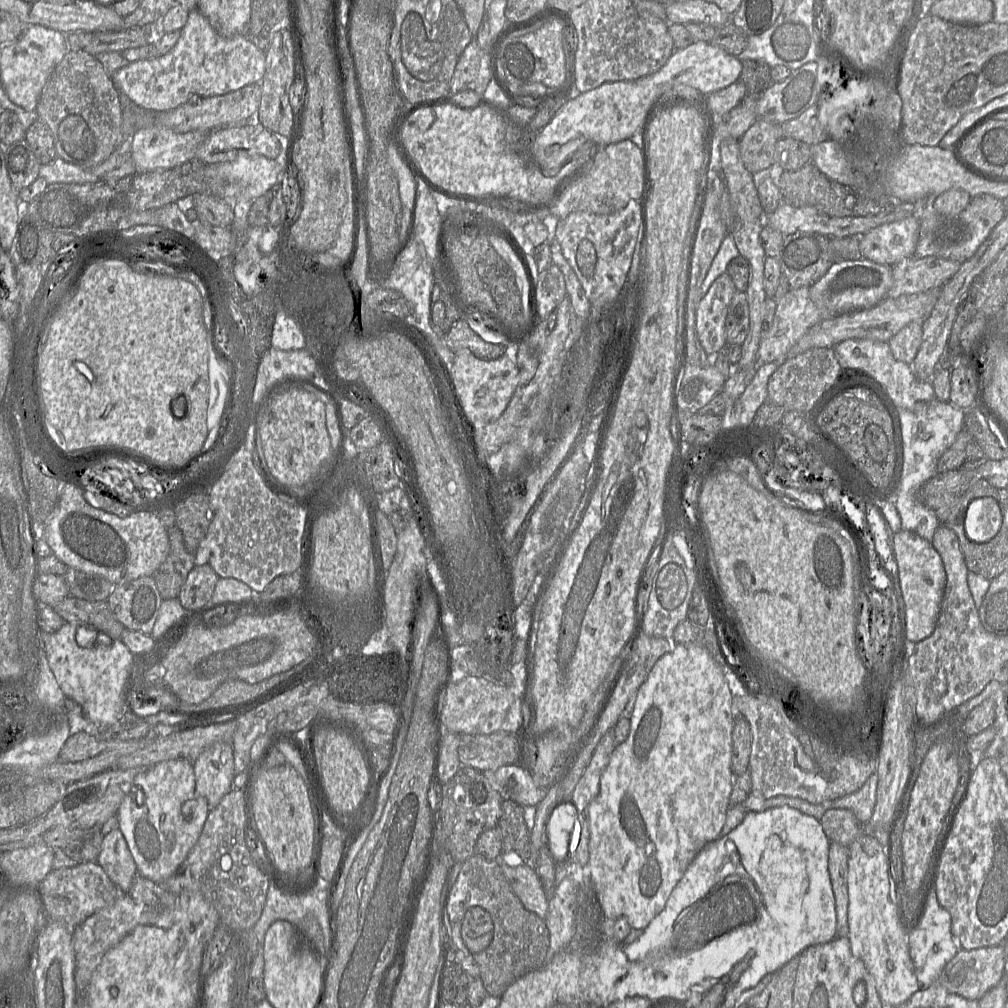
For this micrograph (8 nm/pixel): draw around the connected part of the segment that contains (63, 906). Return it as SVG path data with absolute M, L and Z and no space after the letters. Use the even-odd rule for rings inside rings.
M80 862L78 865L70 868L53 868L49 874L43 879L43 881L38 885L38 888L41 892L40 900L43 904L44 910L49 918L50 921L54 921L57 923L61 923L65 925L67 928L72 930L74 932L75 928L80 925L83 921L85 921L89 916L94 914L95 912L106 908L108 906L111 906L115 903L115 901L120 897L121 894L128 894L123 892L121 889L119 889L118 886L116 886L112 880L109 879L109 877L106 875L103 868L97 863L97 862Z

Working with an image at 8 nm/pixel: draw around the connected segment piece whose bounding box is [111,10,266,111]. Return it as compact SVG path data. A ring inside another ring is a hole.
M191 10L180 38L170 52L129 63L111 78L118 92L123 92L136 105L149 110L167 111L260 83L265 74L265 65L266 55L249 36L221 36L207 17L198 10Z

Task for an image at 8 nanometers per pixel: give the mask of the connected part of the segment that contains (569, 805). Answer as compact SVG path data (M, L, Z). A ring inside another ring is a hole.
M570 800L560 803L553 812L548 826L547 843L556 863L567 859L569 844L577 822L578 811Z

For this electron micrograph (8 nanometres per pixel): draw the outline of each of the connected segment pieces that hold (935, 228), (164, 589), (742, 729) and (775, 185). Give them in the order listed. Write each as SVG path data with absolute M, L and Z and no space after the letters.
M981 194L972 197L968 206L956 216L922 216L919 220L919 235L914 257L940 257L964 262L975 254L1004 215L1004 200L989 194Z
M175 525L168 528L168 537L170 541L170 551L165 561L153 573L153 578L163 600L178 598L180 589L185 583L189 572L195 565L195 552L189 552L185 547L183 534Z
M737 716L732 733L731 770L733 783L736 777L748 770L752 745L752 734L749 723Z
M774 163L770 168L753 174L761 205L765 214L774 212L783 201L779 189L780 176L785 170Z

